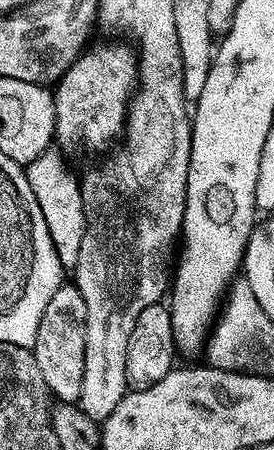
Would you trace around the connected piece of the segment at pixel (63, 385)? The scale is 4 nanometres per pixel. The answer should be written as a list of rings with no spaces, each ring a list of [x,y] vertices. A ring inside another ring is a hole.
[[[73,284],[60,285],[46,307],[44,318],[38,326],[37,338],[33,355],[38,364],[43,368],[53,368],[57,379],[50,382],[49,386],[53,390],[55,397],[62,403],[78,403],[85,385],[82,384],[87,369],[84,366],[84,333],[75,320],[83,320],[86,316],[86,306],[82,300],[82,294]]]

